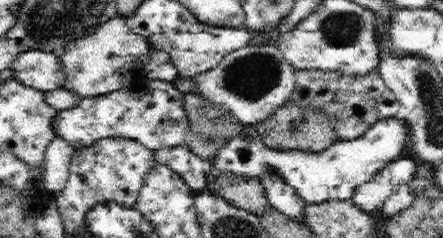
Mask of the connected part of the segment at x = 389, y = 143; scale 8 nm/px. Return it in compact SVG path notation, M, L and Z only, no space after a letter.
M386 118L376 123L373 127L358 139L352 141L339 140L335 142L329 149L322 152L302 152L289 151L282 152L268 148L262 141L256 131L248 125L244 125L243 130L236 137L232 137L222 149L218 149L216 156L211 161L206 161L207 175L218 177L222 173L231 173L238 177L255 177L261 182L262 177L271 170L280 174L288 185L294 186L296 193L303 199L306 204L320 204L331 200L350 201L356 193L358 185L365 184L373 179L382 168L385 168L391 161L402 157L402 151L406 147L406 141L412 139L412 132L406 134L408 123L403 119Z

